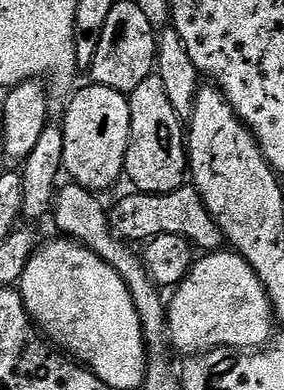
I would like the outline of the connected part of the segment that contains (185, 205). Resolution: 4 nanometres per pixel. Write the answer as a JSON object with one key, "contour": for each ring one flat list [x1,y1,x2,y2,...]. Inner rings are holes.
{"contour":[[192,184,183,185,174,192,159,196,133,195,116,201,114,209,112,207,109,209,110,228,114,235,122,237,127,242,135,242,134,240,149,242,164,234,176,234,183,236,202,252,217,251,223,247,225,236,212,216,208,214,199,192]]}

